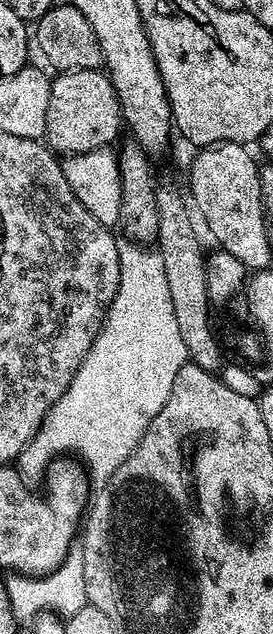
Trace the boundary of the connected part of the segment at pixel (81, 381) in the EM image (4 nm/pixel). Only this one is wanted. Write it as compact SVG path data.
M126 238L119 240L119 261L121 278L117 294L103 319L103 328L97 334L89 354L81 362L73 382L57 398L49 410L37 434L23 447L17 461L17 471L28 485L42 481L47 475L47 467L56 458L70 454L78 458L88 477L99 486L106 485L111 475L127 461L130 454L141 442L145 430L153 418L165 406L169 390L173 390L173 378L177 370L188 363L185 342L181 342L181 330L177 330L177 317L173 314L173 298L169 298L169 281L165 279L165 262L162 252L151 246L134 244Z

